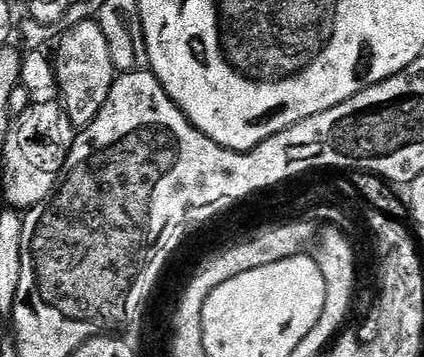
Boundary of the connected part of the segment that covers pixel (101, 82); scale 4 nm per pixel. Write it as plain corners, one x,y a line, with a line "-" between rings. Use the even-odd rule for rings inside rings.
96,19
85,20
65,31
59,40
57,56
54,55
53,63
60,101
69,111
69,119
73,121
74,127
84,128
91,120
95,120
99,108
107,104
109,87
115,77
110,44
107,43
100,23

